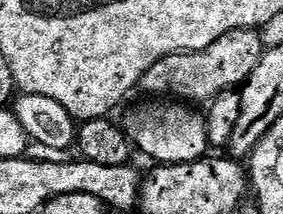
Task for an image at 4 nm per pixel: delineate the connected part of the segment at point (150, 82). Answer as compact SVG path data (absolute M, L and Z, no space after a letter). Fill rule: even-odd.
M235 29L222 35L222 39L214 39L214 43L205 49L193 53L172 53L166 59L158 59L158 63L154 63L154 67L142 75L139 88L153 93L151 96L156 99L175 99L180 103L211 103L222 91L243 86L254 67L258 67L264 58L265 52L257 30Z

